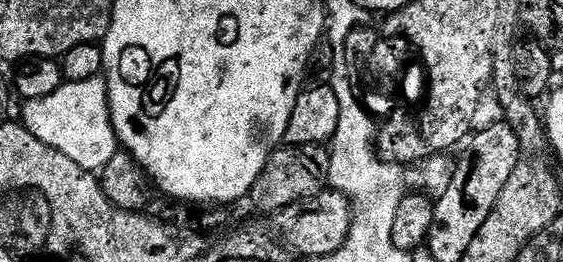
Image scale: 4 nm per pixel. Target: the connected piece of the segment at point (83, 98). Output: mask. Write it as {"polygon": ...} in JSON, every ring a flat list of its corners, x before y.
{"polygon":[[104,75,95,78,87,78,87,82,66,82,55,90,55,94,47,94,47,98,35,98,34,100,24,101,20,105,21,117,20,123,39,142,51,146,51,150,59,150,59,154,67,154,71,162,79,162,87,171,97,174,119,150,119,141,115,130,113,129,113,119,109,113,109,83,106,82]]}

